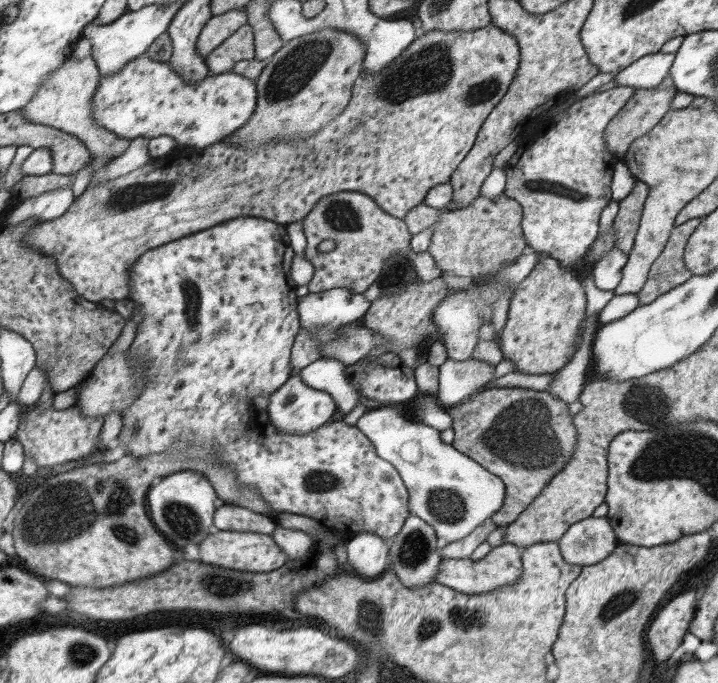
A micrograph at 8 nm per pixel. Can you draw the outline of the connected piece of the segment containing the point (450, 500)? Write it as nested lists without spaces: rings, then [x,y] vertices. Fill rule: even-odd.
[[[395,406],[366,411],[355,427],[372,441],[377,455],[398,470],[408,490],[410,514],[432,526],[438,548],[468,536],[504,504],[506,485],[502,479],[456,447],[442,442],[440,432],[432,426],[406,420]]]

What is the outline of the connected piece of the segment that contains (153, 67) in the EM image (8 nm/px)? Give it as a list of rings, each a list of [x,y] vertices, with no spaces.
[[[144,52],[136,60],[128,60],[118,72],[112,76],[100,76],[98,90],[92,98],[92,117],[96,119],[96,125],[114,133],[120,138],[131,141],[138,136],[154,138],[166,135],[174,138],[181,148],[208,147],[227,138],[238,128],[244,126],[252,118],[256,110],[255,81],[234,72],[224,74],[208,74],[198,84],[188,84],[168,62],[156,62]]]

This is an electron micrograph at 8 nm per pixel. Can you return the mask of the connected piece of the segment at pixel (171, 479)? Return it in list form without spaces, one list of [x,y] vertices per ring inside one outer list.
[[[180,470],[162,478],[158,485],[150,487],[147,497],[147,512],[155,527],[176,546],[198,544],[210,534],[213,516],[220,499],[206,475],[189,470]]]

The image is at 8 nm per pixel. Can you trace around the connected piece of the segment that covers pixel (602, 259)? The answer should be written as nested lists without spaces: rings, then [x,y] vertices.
[[[612,247],[610,251],[606,251],[596,259],[591,278],[595,280],[596,287],[602,291],[614,291],[621,282],[623,276],[623,268],[626,266],[628,255],[618,247]]]

